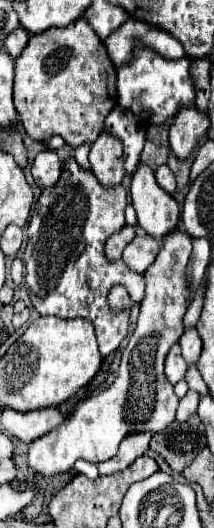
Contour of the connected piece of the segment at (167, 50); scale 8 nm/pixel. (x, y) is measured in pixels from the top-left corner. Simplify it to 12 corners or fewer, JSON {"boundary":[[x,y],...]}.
{"boundary":[[132,18],[104,40],[116,68],[136,46],[166,60],[184,56],[174,36]]}

